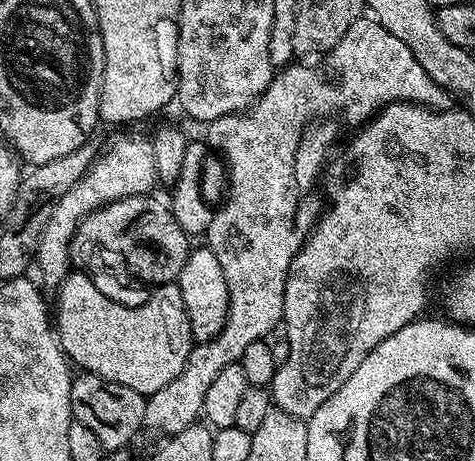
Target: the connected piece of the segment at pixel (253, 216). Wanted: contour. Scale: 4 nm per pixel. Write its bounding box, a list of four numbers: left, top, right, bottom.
[144,18,455,437]

